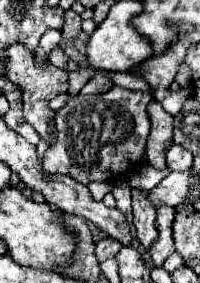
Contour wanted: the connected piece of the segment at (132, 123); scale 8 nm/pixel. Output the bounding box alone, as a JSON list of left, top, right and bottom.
[42,85,152,185]

